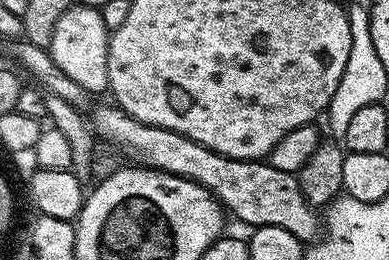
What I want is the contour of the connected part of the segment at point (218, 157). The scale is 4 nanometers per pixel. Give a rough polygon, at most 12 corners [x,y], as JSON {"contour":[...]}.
{"contour":[[93,107],[101,141],[209,190],[250,228],[304,244],[320,218],[297,173],[226,158],[183,134]]}

